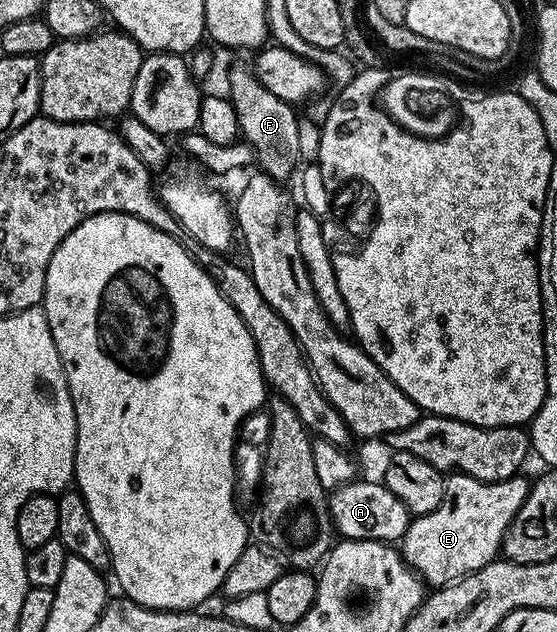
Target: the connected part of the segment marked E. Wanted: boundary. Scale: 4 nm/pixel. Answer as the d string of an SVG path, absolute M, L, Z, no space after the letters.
M463 473L449 474L440 507L423 517L414 517L401 539L400 552L407 565L427 586L441 587L492 563L499 556L508 527L530 486L531 482L522 475L506 481L481 481Z

